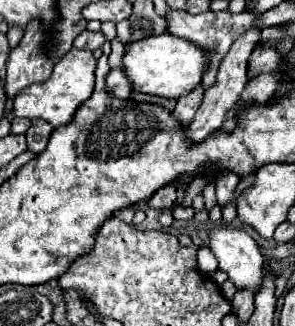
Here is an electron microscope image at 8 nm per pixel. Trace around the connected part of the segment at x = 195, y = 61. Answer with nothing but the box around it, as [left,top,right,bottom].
[122,33,206,99]

